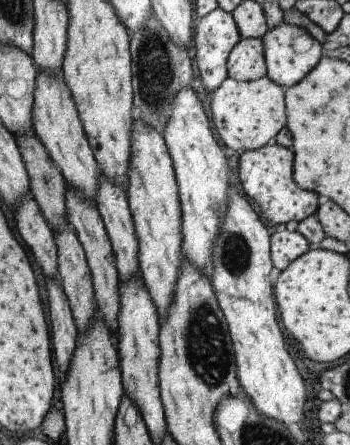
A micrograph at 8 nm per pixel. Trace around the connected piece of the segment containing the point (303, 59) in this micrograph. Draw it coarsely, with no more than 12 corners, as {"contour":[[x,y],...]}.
{"contour":[[285,24],[262,40],[266,77],[299,84],[325,52],[305,28]]}

